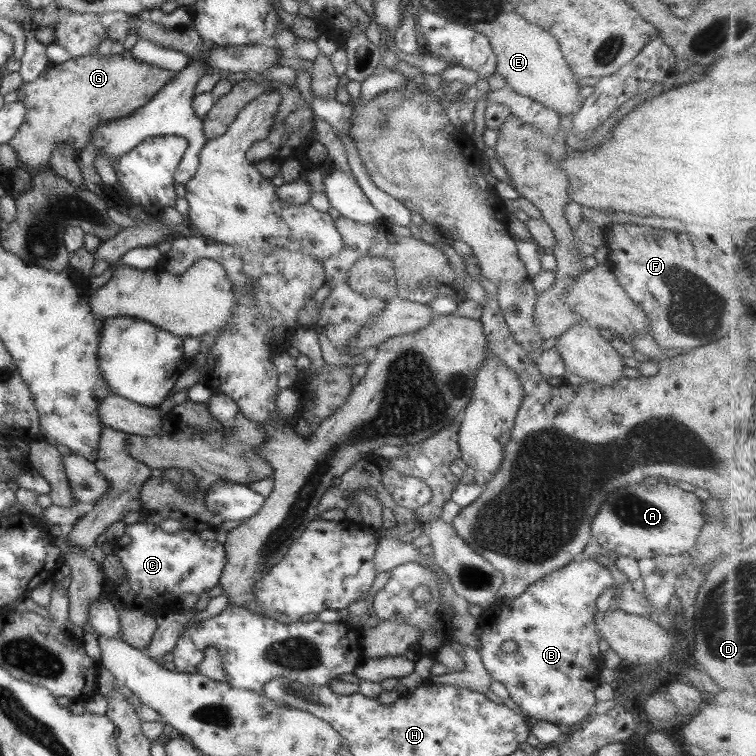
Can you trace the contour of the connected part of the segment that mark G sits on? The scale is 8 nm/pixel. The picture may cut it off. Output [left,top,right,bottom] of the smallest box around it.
[7,50,174,169]

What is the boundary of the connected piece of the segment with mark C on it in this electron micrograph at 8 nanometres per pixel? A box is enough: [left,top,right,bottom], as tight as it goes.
[101,521,226,616]

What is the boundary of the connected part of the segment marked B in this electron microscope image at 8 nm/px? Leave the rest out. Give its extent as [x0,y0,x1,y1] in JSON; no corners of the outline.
[477,558,617,729]

